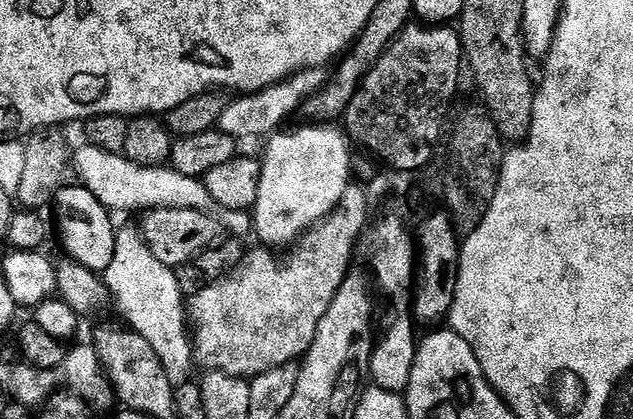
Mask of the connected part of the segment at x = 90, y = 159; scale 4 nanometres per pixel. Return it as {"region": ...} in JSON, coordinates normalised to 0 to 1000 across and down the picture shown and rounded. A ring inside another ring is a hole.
{"region":[[[136,341],[131,344],[131,356],[120,365],[120,403],[123,394],[123,403],[130,411],[130,432],[128,439],[133,449],[141,456],[145,468],[155,477],[156,484],[166,494],[171,504],[179,504],[180,499],[186,508],[205,508],[210,499],[224,499],[223,504],[235,504],[240,499],[308,499],[310,504],[316,504],[318,508],[324,508],[327,504],[336,501],[340,496],[338,477],[335,475],[335,465],[329,465],[329,456],[325,453],[324,430],[314,425],[299,425],[297,418],[288,418],[281,413],[273,399],[234,399],[229,403],[226,394],[216,394],[215,389],[209,389],[204,379],[196,370],[188,370],[183,365],[166,365],[164,360],[158,360],[145,344]]]}

